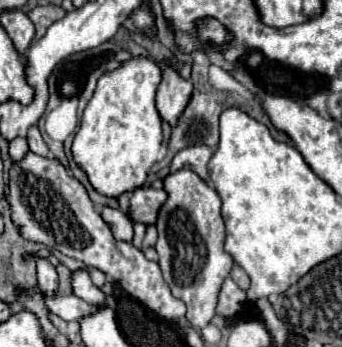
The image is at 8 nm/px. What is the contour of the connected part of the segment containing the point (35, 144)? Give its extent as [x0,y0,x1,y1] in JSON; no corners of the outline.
[26,125,48,157]

